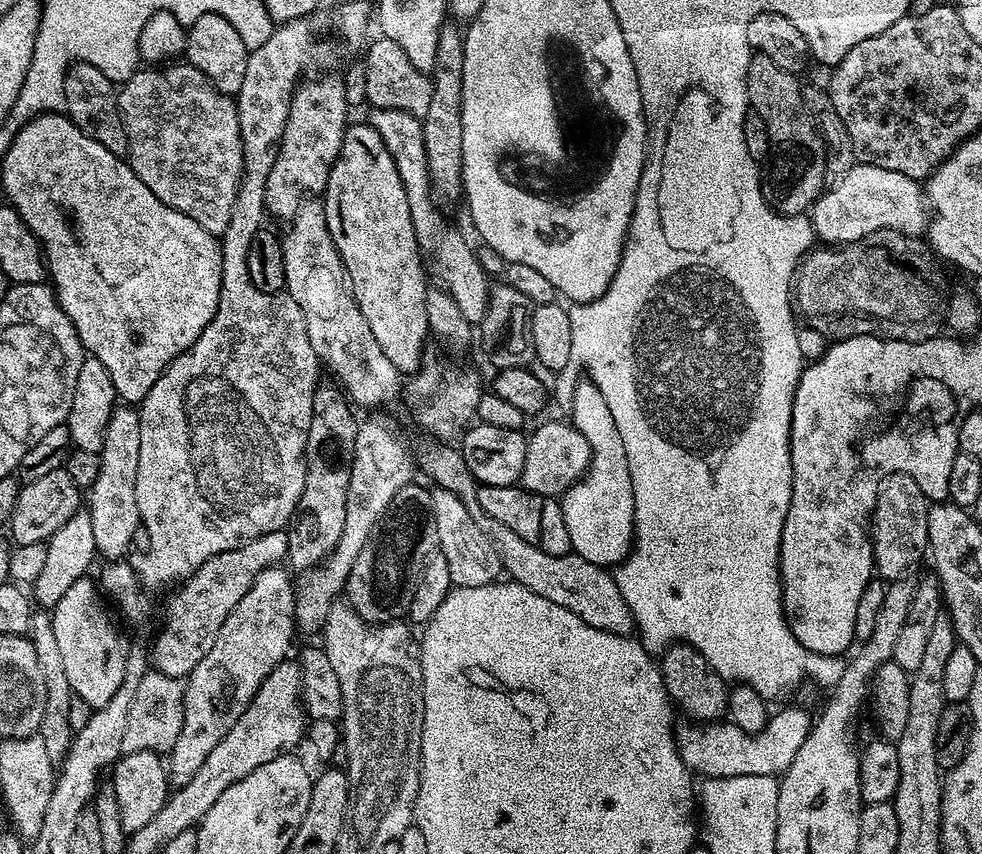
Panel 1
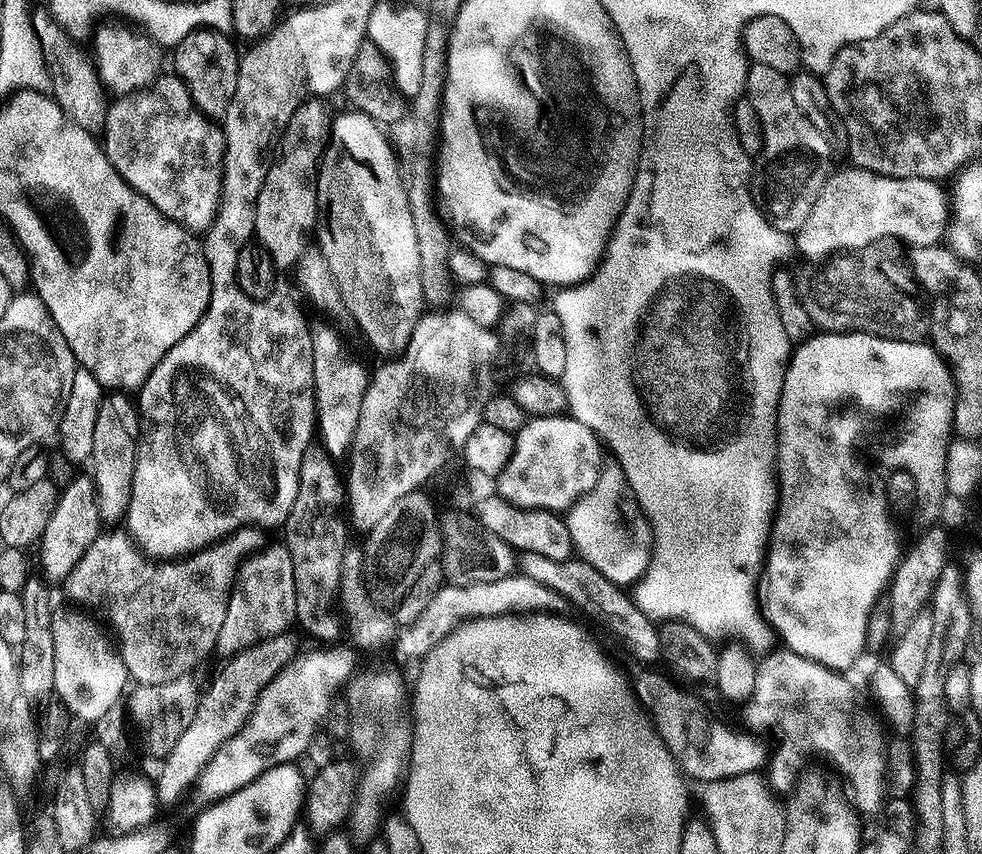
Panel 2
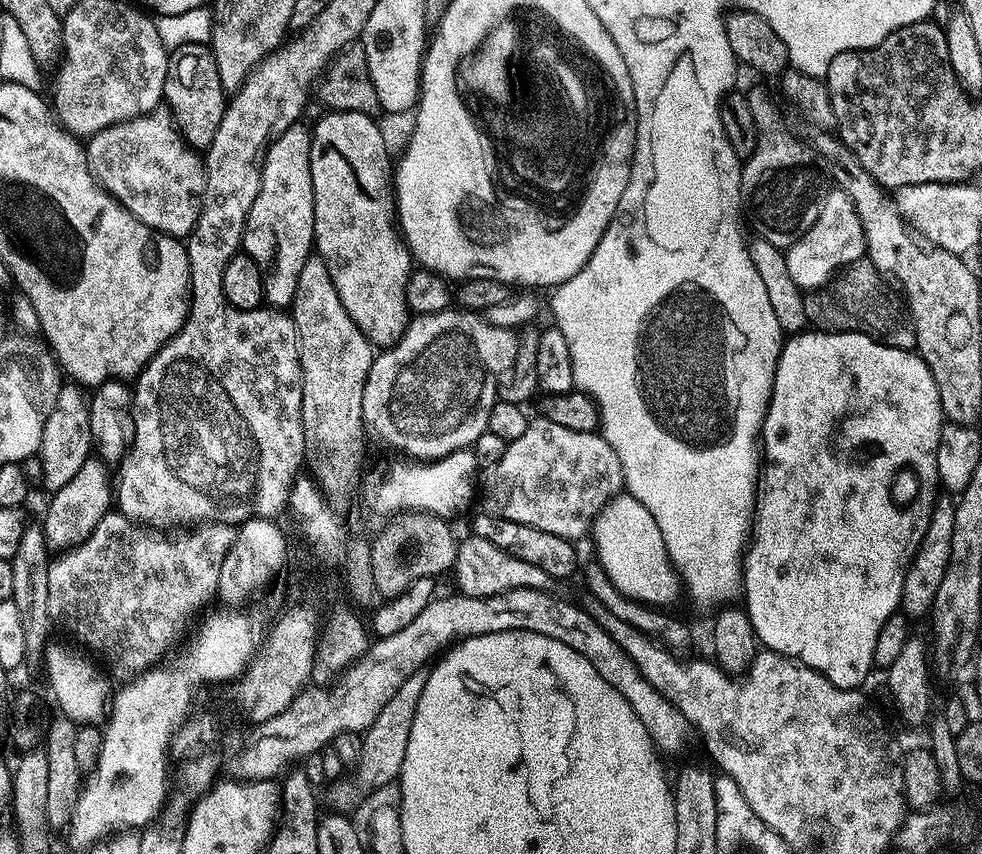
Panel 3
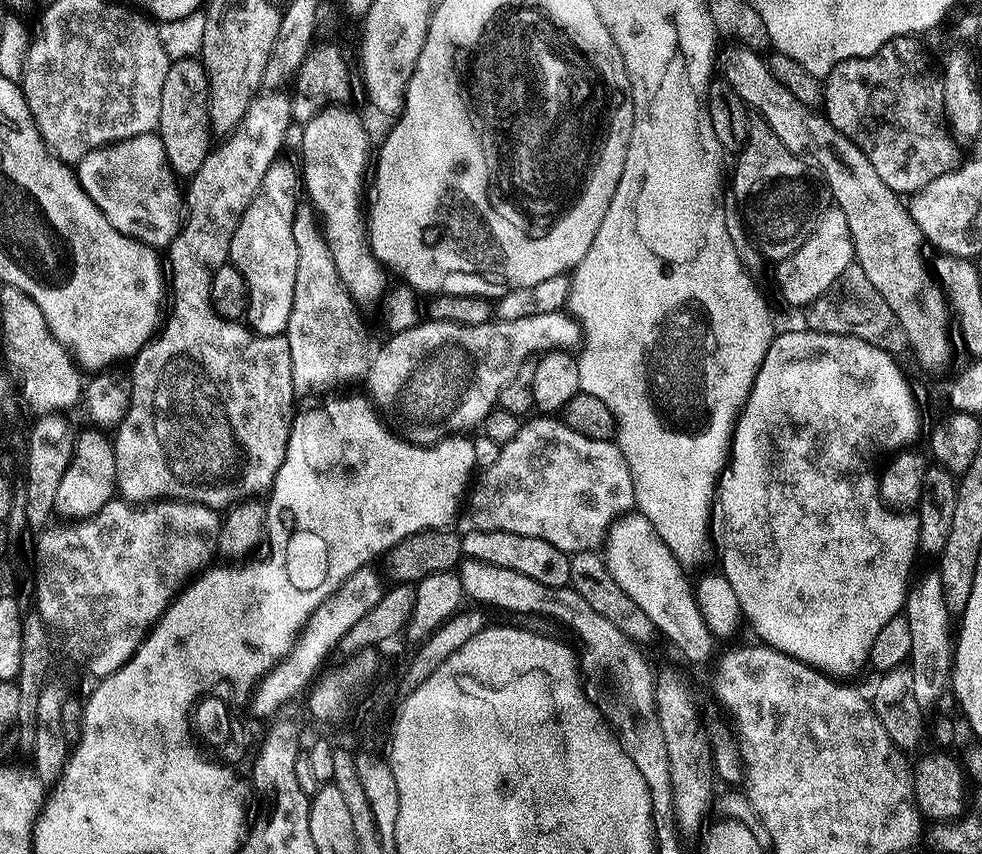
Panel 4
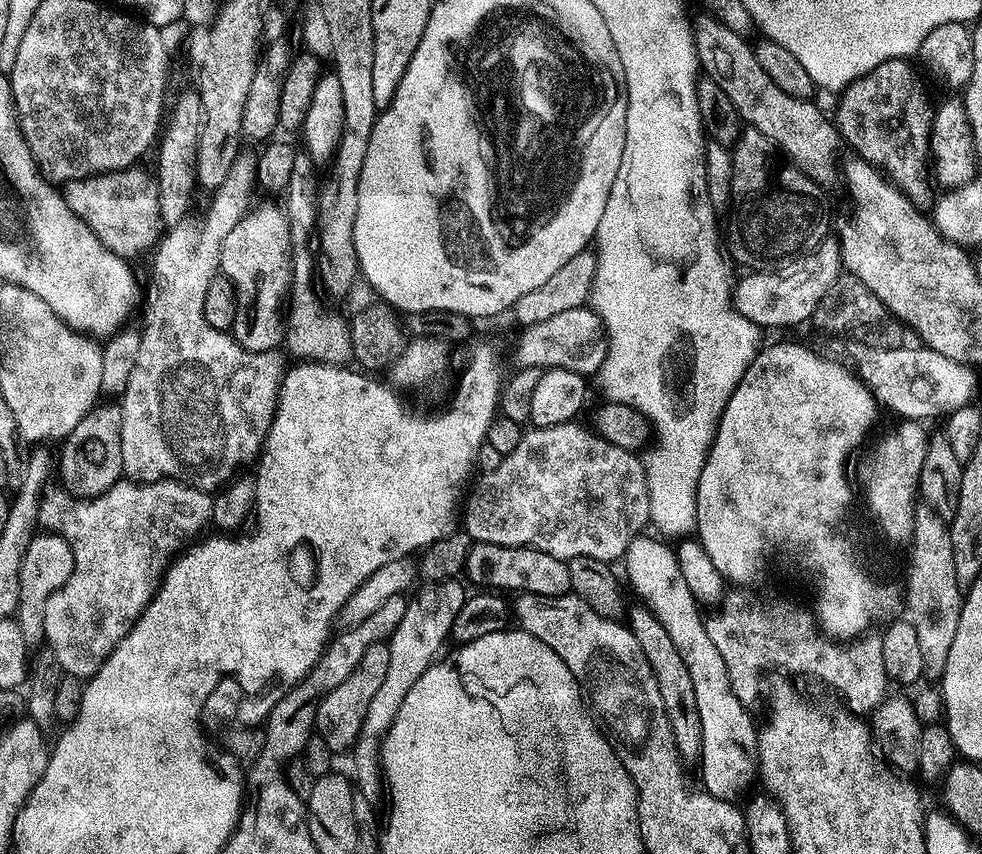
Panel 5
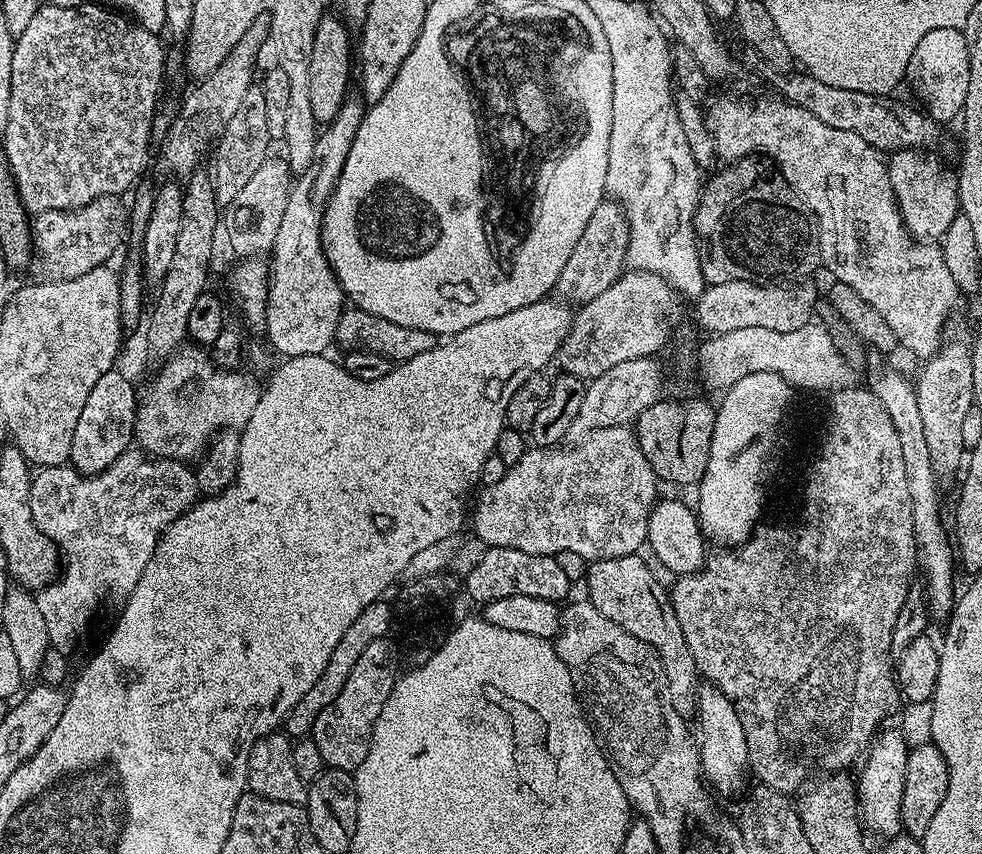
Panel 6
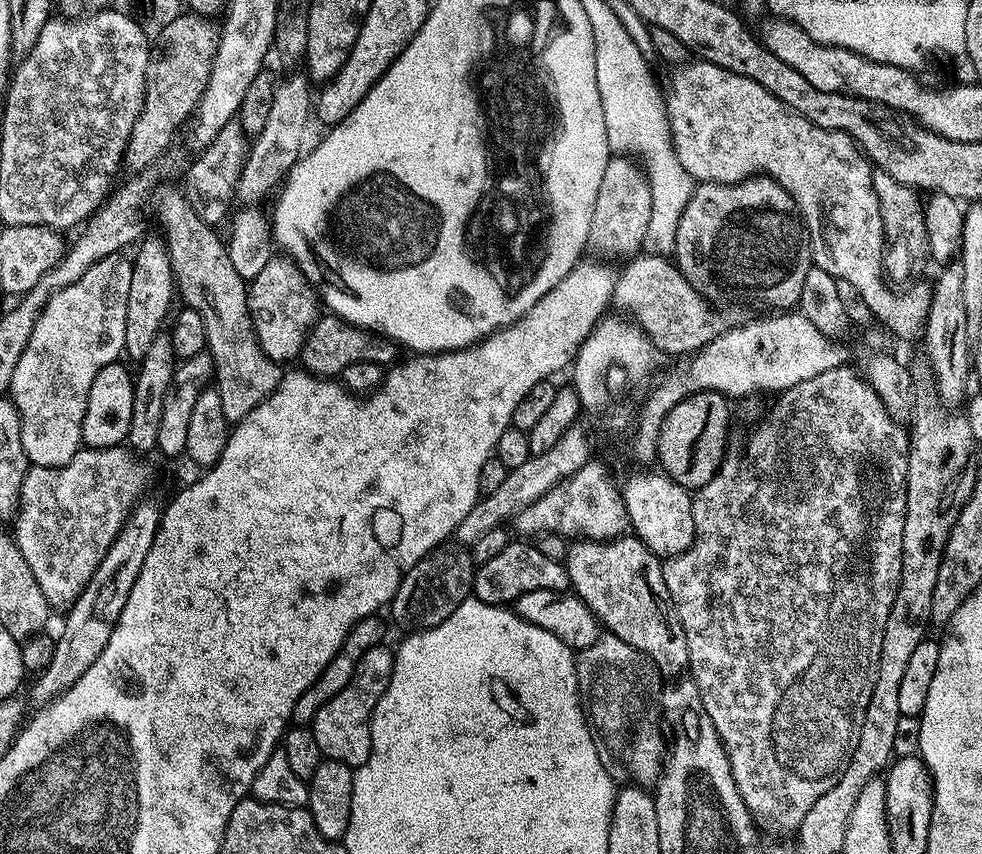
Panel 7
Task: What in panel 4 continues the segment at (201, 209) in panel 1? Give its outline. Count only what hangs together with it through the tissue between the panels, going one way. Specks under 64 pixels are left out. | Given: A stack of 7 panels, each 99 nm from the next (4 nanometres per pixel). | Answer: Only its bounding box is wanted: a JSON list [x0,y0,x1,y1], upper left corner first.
[75,132,182,250]

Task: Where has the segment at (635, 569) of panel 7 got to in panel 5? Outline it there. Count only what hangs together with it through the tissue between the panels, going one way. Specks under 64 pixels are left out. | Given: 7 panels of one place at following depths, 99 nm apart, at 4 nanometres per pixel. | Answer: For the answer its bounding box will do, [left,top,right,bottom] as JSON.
[626,606,702,753]

